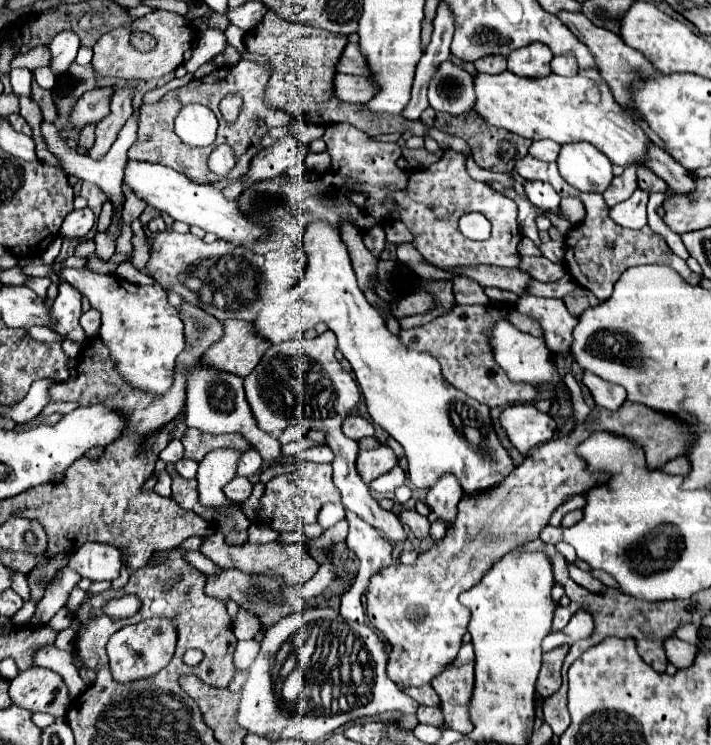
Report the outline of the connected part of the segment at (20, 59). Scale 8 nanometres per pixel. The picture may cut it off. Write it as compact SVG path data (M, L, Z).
M49 46L45 48L33 48L33 52L29 54L19 54L15 56L15 60L11 62L13 68L29 68L29 70L37 70L41 66L51 66L51 52L49 52Z

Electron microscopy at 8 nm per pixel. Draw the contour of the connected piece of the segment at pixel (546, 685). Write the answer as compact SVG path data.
M559 646L551 652L543 653L542 666L536 681L536 692L549 698L561 686L561 666L571 646Z

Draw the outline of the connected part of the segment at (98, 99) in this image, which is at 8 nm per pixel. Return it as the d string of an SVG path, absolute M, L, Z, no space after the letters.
M97 88L85 92L71 114L71 124L75 128L83 128L87 124L95 124L109 114L109 102L113 96L113 88Z

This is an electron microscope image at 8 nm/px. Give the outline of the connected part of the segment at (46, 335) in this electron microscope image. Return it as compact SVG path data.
M33 326L27 330L31 336L35 336L35 340L39 342L53 342L55 338L59 340L59 334L57 332L51 332L49 328L43 328L43 326Z

